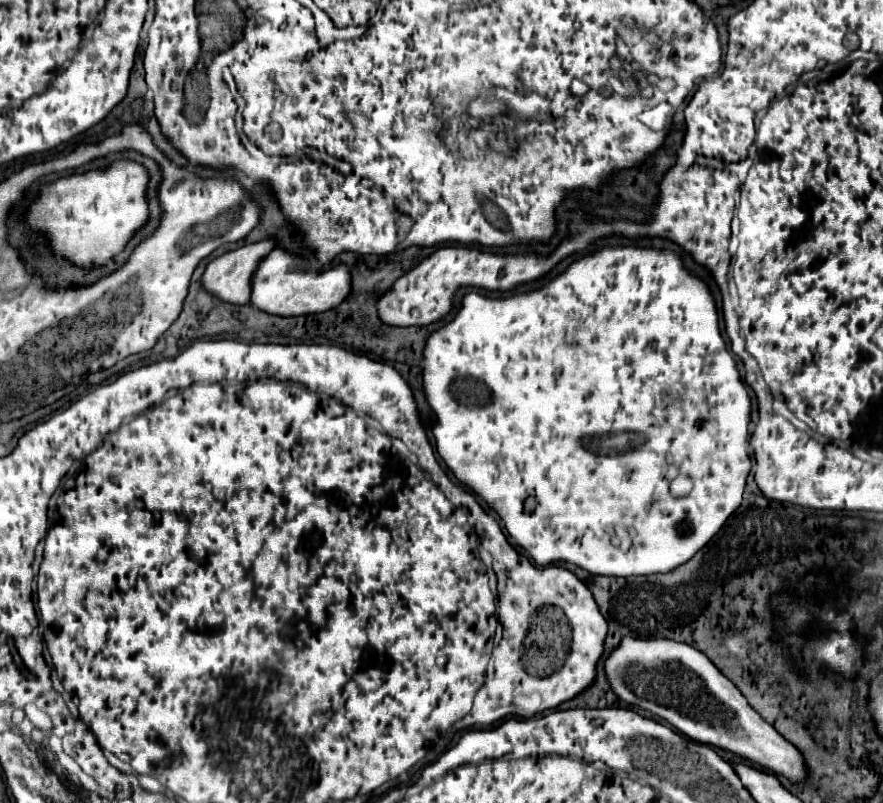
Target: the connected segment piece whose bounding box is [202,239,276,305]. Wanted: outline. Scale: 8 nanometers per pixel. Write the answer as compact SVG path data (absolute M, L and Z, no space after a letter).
M272 239L266 241L258 241L252 245L244 245L236 251L228 251L216 259L212 259L202 275L202 287L212 293L214 297L218 297L224 303L232 303L232 305L246 305L250 301L250 277L252 271L258 267L260 259L264 255L268 255L268 251L272 251L276 247L276 243Z

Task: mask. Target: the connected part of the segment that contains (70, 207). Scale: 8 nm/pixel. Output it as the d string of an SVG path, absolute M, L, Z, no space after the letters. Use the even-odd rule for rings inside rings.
M118 161L104 171L58 178L58 181L42 187L40 199L28 211L28 227L48 235L50 249L56 257L64 257L82 267L106 263L124 251L136 229L148 219L148 203L144 197L146 181L146 169L134 161ZM66 215L76 219L76 233L74 229L66 231L62 223Z

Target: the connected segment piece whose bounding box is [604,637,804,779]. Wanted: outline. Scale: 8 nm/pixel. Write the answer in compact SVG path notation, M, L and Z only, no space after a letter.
M622 637L620 645L612 649L608 659L604 661L606 679L610 683L610 689L616 693L618 699L626 701L628 705L642 707L650 711L652 715L668 721L672 727L676 727L680 733L690 737L692 741L710 743L722 749L728 749L736 753L742 759L748 759L752 763L758 763L760 767L766 767L778 775L784 775L788 779L804 779L804 759L800 759L800 753L792 743L788 743L780 733L772 729L760 715L748 705L744 695L736 689L736 685L726 679L708 657L702 655L696 647L690 647L688 643L678 643L672 639L632 639Z

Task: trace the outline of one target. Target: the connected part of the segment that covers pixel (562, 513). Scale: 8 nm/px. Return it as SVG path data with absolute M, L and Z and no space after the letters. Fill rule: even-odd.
M604 247L598 253L574 261L560 277L552 279L544 289L506 299L488 299L478 293L468 293L454 321L428 337L422 369L424 393L434 413L432 433L436 437L438 455L446 461L458 481L466 483L472 491L476 491L502 517L506 531L514 537L520 547L530 553L530 557L538 565L568 561L594 575L616 577L668 573L672 571L672 567L686 563L696 551L700 551L700 547L704 547L704 543L708 543L708 539L712 539L712 535L720 531L728 515L732 515L732 511L736 511L736 507L740 507L742 503L746 477L750 473L750 397L746 387L742 385L736 361L732 359L720 335L718 313L708 287L698 277L690 275L684 269L682 259L672 251L640 247ZM678 473L684 473L694 481L692 493L680 499L670 495L670 481Z

